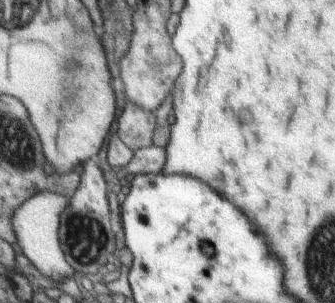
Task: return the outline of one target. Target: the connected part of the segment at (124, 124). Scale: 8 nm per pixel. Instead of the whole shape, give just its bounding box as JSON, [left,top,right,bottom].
[116,102,154,154]

